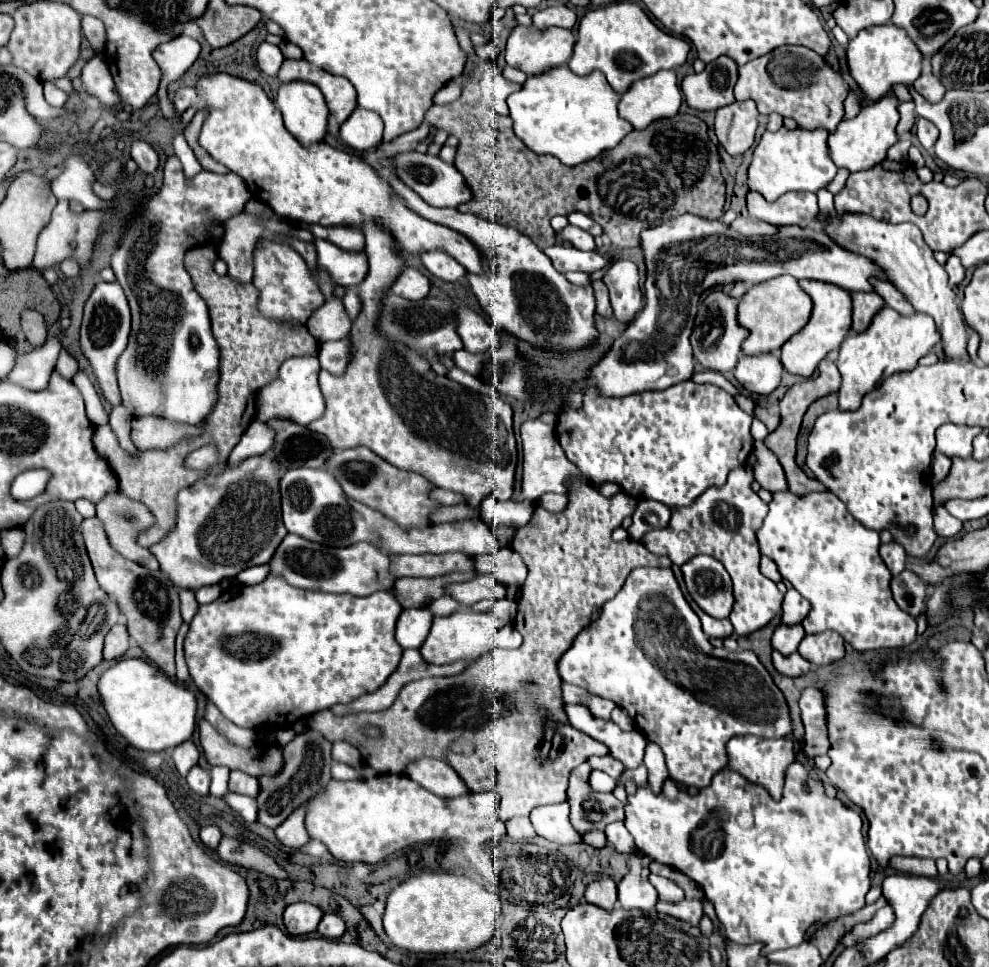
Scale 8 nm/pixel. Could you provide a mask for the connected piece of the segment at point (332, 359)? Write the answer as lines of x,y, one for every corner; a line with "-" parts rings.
350,336
336,340
336,342
324,342
320,344
320,352
318,352
318,360
320,360
320,368
328,370
328,372
346,372
348,364
352,358
352,340

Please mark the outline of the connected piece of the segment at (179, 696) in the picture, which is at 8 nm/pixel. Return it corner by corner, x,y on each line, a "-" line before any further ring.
124,658
98,680
104,710
124,740
146,752
162,752
186,742
196,728
196,696
178,680
170,680
146,660

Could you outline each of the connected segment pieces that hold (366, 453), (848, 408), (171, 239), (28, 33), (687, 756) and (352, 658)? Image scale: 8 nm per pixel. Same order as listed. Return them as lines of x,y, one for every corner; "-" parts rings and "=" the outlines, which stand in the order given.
358,446
342,452
334,452
324,468
336,476
338,484
342,486
344,494
356,502
362,502
364,506
378,510
392,518
396,524
408,528
408,526
428,526
428,514
436,510
436,502
428,498
428,492
434,488
426,482
426,478
420,478
420,474
408,474
404,470
392,468
388,462
384,462
380,456
372,454
372,450
=
884,306
862,334
846,336
840,346
838,356
838,370
842,374
842,386
838,392
838,408
842,412
852,412
856,406
860,406
864,394
868,390
874,390
880,382
890,378
896,372
910,372
918,366
918,360
926,356
936,344
940,342
940,334
926,314
912,314
902,316
896,310
=
170,156
168,162
166,162
166,168
164,168
164,186
160,188
158,194
154,194
146,204
144,204
144,210
140,212
140,216
132,222
132,226
128,228
122,244
118,250
114,250
112,254
112,270
116,274
116,280
120,282
126,298
128,298
128,304
130,304
130,312
132,312
132,330
130,330
130,340
128,340
128,346
126,350
120,354
118,362
116,362
116,378
118,378
118,388
120,388
120,398
122,398
122,406
130,412
132,418
142,418
142,416
162,416
170,422
176,422
176,424
190,424
190,426
196,426
200,422
204,422
212,408
216,406
218,402
218,392
216,392
216,386
218,386
218,380
220,380
220,372
218,372
218,364
220,364
220,346
216,344
214,336
212,336
212,330
210,330
210,316
208,316
208,306
206,302
200,298
200,294
194,290
192,286
192,280
188,276
188,272
184,270
184,254
188,248
192,246
198,246
198,242
210,242
210,236
208,236
208,222
210,220
216,220
218,224
222,224
226,218
242,212
244,204
250,200
250,194
248,194
248,188
244,186
244,180
234,174
234,172
228,172
228,174
214,174
214,172
206,172
202,170
200,174
196,174
192,180
184,180
184,174
182,174
182,166
180,166
180,160
176,156
=
34,2
14,12
14,30
6,48
12,54
14,66
26,70
38,80
54,80
66,76
68,68
80,54
80,14
60,2
=
636,568
628,574
620,594
616,594
616,598
608,600
604,604
604,610
600,614
600,618
582,630
580,636
576,636
572,648
568,648
562,658
558,660
558,674
564,682
568,684
574,684
574,686
580,686
584,688
586,692
590,694
596,694
596,696
602,696
602,698
608,698
612,700
614,704
618,704
620,708
624,708
628,712
628,716
636,722
634,728
638,732
642,732
648,740
656,742
664,756
666,756
666,766
668,766
668,772
670,772
670,778
676,780
676,782
682,782
686,786
696,786
696,788
706,788
712,780
712,776
716,772
722,770
724,766
724,742
728,742
728,738
736,736
736,734
754,734
754,736
762,736
762,738
784,738
788,732
792,732
792,726
790,726
790,716
788,716
788,706
784,702
784,696
782,692
776,688
776,684
772,682
770,674
766,672
766,668
760,664
760,660
756,658
754,652
750,650
736,650
736,652
728,652
724,648
714,648
706,634
702,632
700,628
700,620
698,616
692,612
690,604
686,602
674,574
670,568
=
268,576
264,582
256,586
232,586
222,592
222,596
210,604
204,604
198,608
194,620
190,622
190,630
184,640
184,654
186,654
186,664
190,670
190,676
196,684
196,688
206,694
210,702
216,704
216,708
222,712
222,716
236,726
242,728
252,728
252,730
270,730
270,728
290,728
298,718
302,716
312,716
314,712
326,710
334,704
348,704
364,694
370,694
378,690
386,678
396,670
402,648
394,640
394,626
396,620
402,612
402,606
396,602
396,598
390,592
374,592
370,596
350,596
350,594
320,594
320,592
310,592
310,590
300,590
294,586
288,586
282,578

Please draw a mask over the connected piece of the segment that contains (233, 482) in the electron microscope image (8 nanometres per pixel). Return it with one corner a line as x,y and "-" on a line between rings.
262,454
262,456
256,456
256,458
248,458
244,460
240,466
236,468
224,468
222,474
216,474
216,476
206,476
204,480
196,482
194,486
190,488
182,488
178,492
178,498
176,498
176,526
166,534
166,538
162,538
160,542
156,542
154,546
150,546
150,552
154,554
154,558
158,560
160,564
160,570
166,574
166,578
180,590
180,588
186,588
186,590
200,590
202,586
212,586
212,584
220,584
222,580
226,578
236,578
236,574
240,570
246,570
250,566
260,566
260,564
266,564
268,558
272,558
272,550
276,550
276,546
280,544
280,538
284,538
288,532
282,524
282,518
280,518
280,492
278,492
278,480
280,480
280,474
276,470
276,462
272,462
272,458
268,458
268,454

